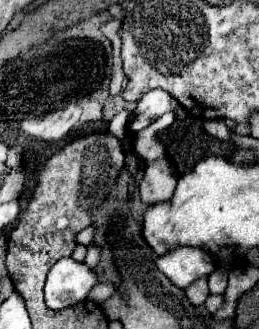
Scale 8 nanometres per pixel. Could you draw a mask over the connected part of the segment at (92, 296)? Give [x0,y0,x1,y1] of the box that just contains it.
[88,283,116,304]

